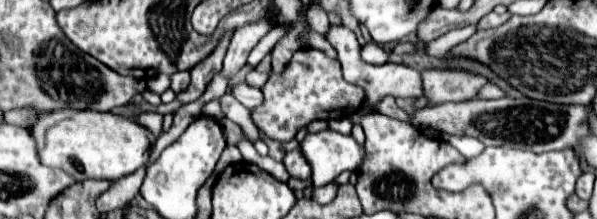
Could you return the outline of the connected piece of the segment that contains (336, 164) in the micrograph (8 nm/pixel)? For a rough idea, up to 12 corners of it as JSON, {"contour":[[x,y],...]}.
{"contour":[[330,128],[308,132],[300,148],[316,188],[356,170],[364,150]]}

